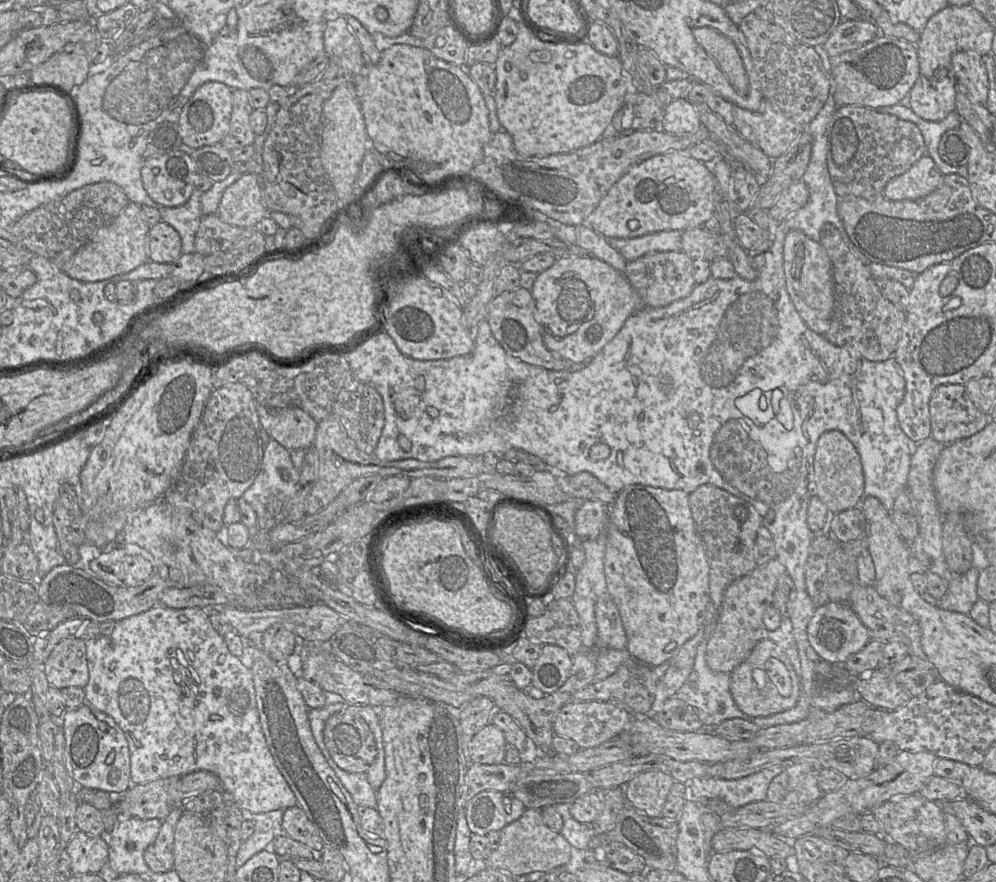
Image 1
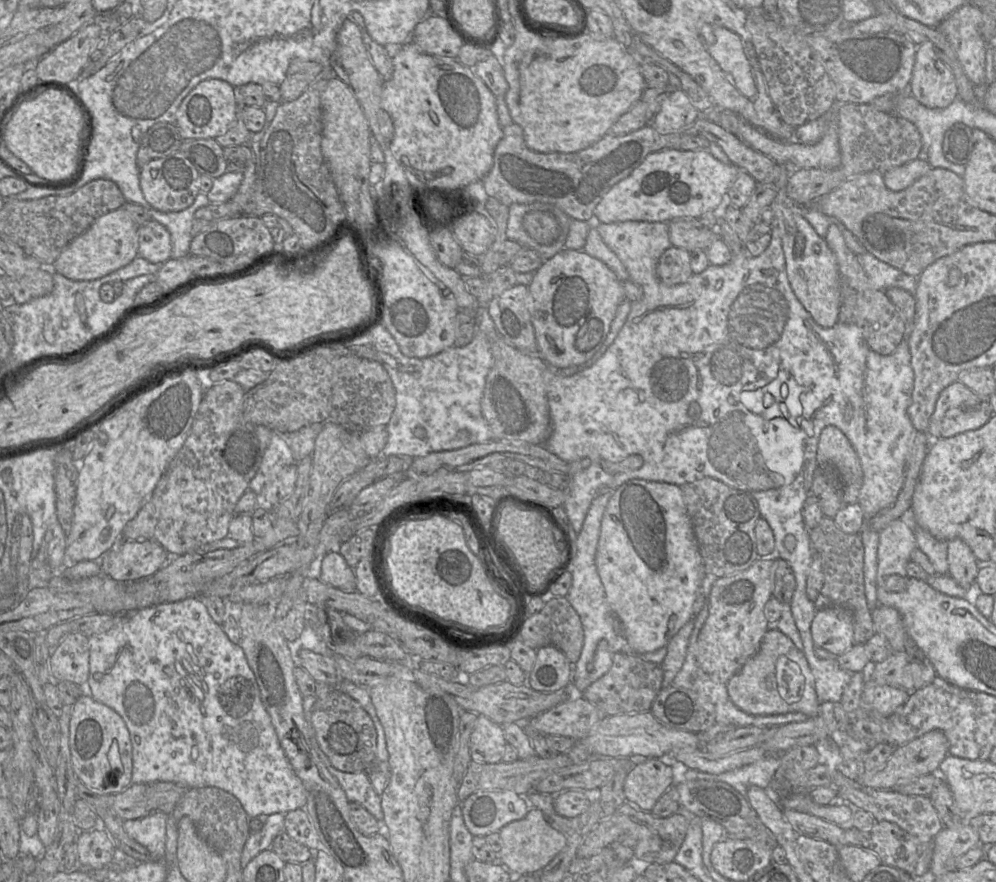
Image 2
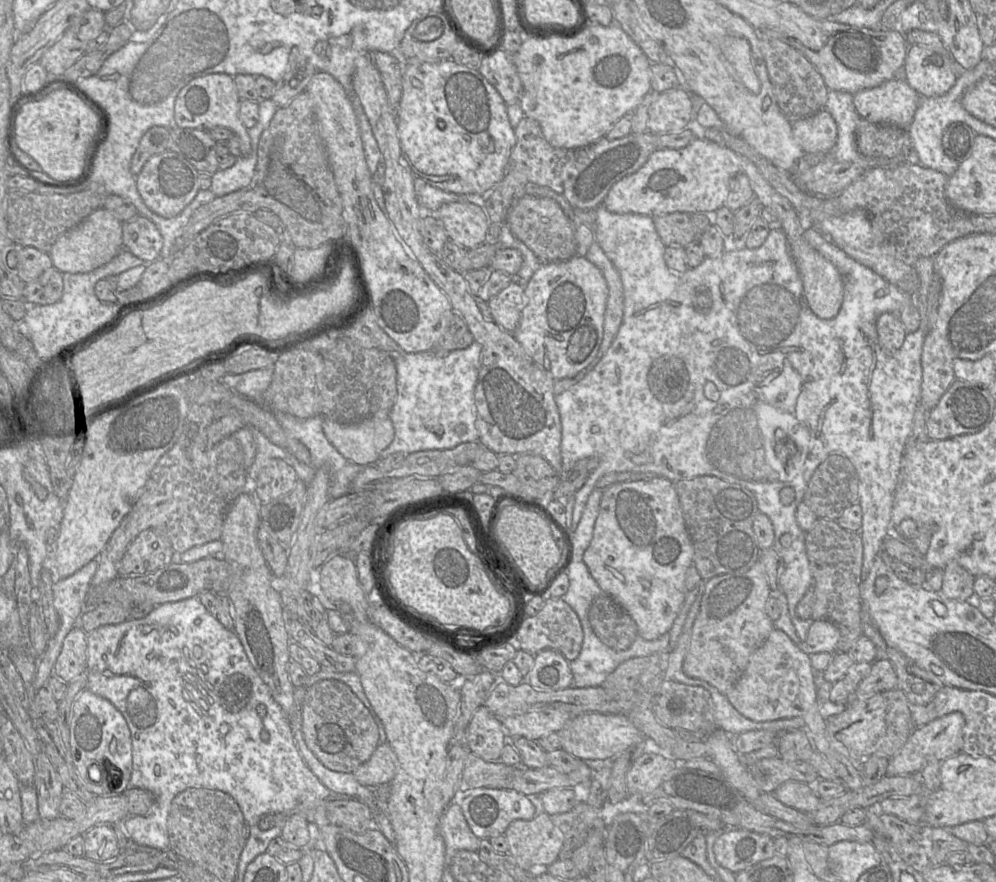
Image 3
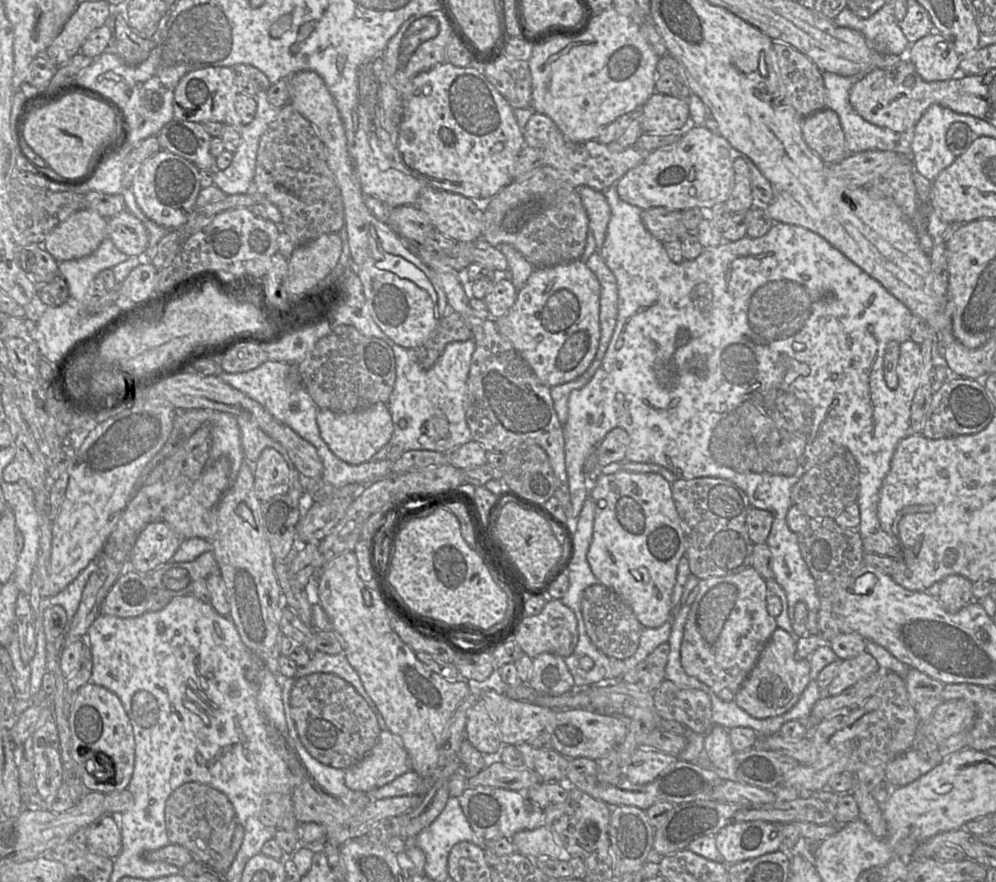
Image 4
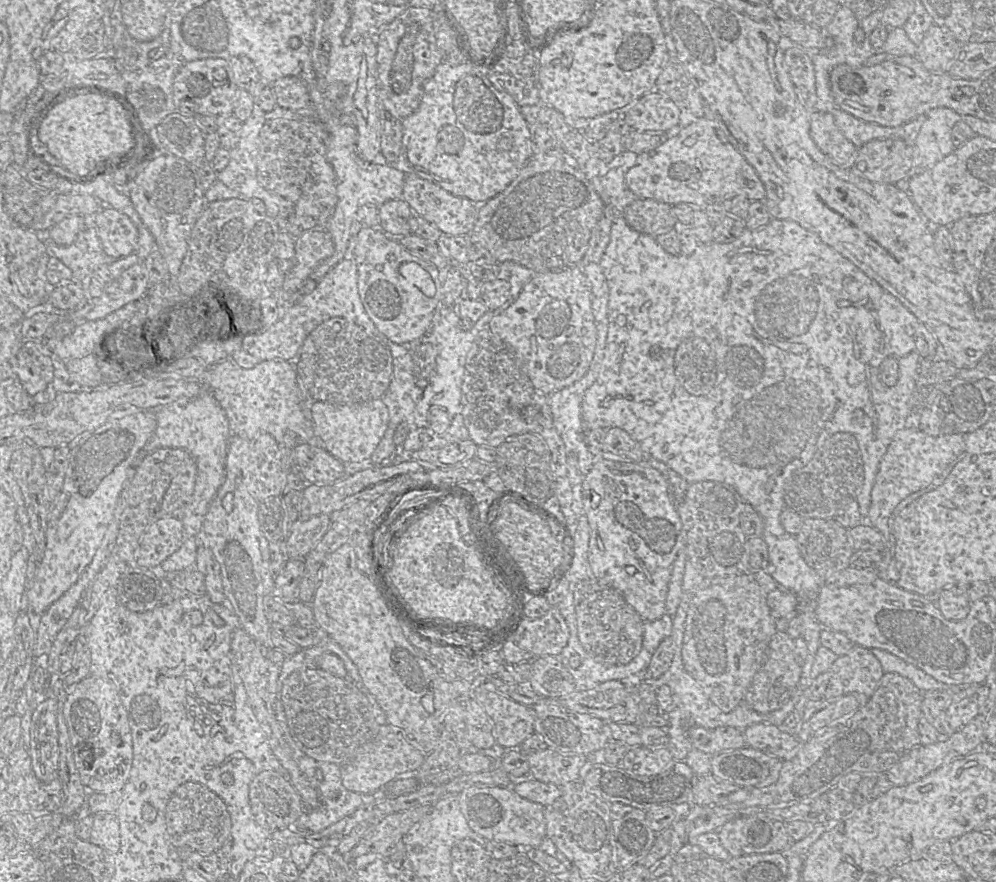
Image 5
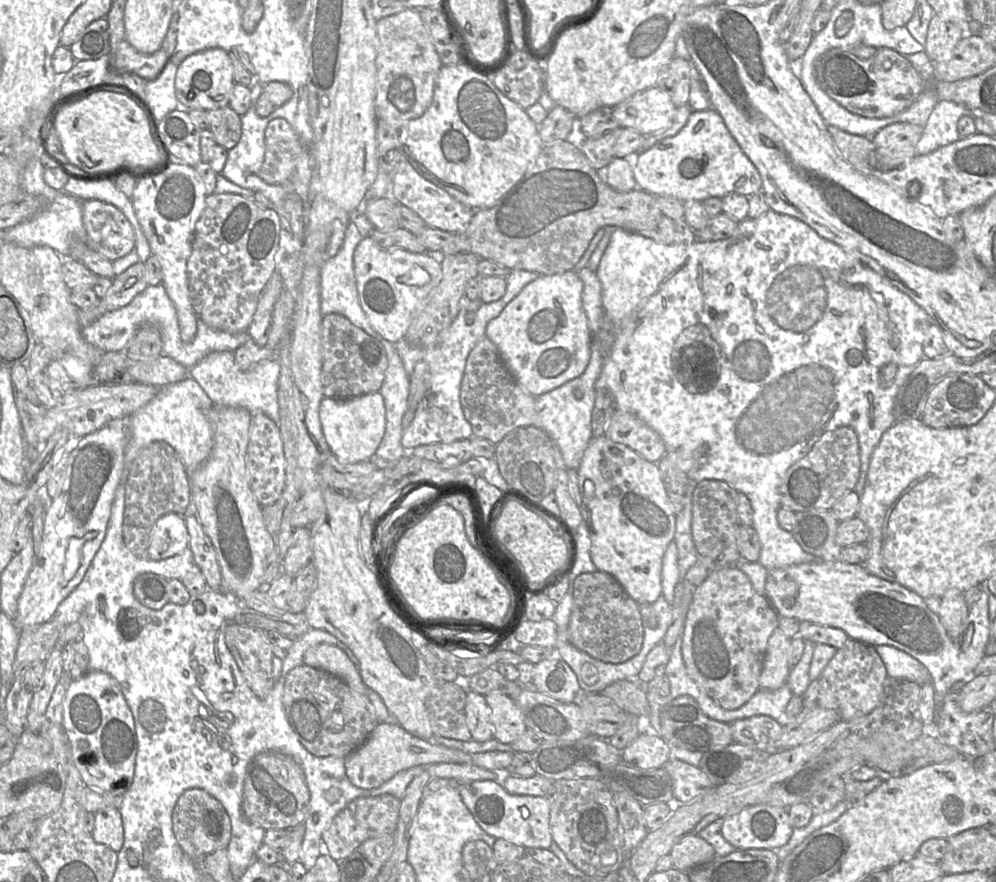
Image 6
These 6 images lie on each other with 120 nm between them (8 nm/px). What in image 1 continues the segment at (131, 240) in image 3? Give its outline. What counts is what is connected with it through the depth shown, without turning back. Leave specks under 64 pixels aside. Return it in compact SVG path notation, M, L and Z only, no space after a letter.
M161 221L151 226L148 233L149 261L173 264L182 255L182 242L178 232Z

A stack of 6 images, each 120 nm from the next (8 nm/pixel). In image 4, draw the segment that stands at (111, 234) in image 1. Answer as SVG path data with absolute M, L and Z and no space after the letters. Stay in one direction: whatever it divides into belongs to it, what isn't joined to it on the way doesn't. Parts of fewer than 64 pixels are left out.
M81 209L55 227L43 248L57 262L92 254L107 237L107 219L90 209Z

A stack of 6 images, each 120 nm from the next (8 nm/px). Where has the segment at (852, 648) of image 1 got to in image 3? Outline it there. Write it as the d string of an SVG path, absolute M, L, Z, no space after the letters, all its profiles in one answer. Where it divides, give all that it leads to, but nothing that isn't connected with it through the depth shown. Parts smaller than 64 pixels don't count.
M814 621L808 630L804 642L799 639L798 648L808 655L814 653L828 652L835 653L840 639L838 628L830 621Z

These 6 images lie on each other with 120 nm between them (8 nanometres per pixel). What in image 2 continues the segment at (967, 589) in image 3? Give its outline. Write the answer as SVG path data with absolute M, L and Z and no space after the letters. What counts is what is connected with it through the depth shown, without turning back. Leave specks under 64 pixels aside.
M960 538L946 542L948 575L963 588L974 587L980 564L971 549Z

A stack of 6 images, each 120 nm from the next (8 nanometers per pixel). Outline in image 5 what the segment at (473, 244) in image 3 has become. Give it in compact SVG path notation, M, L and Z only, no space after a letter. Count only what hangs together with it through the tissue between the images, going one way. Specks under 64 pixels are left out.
M405 173L402 199L409 204L416 216L420 216L431 223L443 235L468 235L475 225L479 211L479 205L469 199L453 195L414 173Z

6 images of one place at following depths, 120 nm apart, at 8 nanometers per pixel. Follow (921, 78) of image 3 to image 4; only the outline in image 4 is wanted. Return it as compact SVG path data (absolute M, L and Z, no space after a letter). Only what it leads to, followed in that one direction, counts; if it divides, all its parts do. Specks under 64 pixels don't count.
M934 31L912 43L907 50L907 58L922 79L931 82L957 76L962 57L955 51L952 42Z

